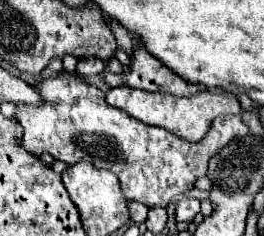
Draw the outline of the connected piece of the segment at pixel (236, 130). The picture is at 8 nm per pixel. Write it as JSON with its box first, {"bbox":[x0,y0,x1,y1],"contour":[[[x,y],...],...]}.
{"bbox":[16,72,248,208],"contour":[[[68,72],[40,82],[38,90],[42,96],[46,96],[46,104],[42,108],[18,108],[16,112],[16,118],[24,128],[22,146],[34,156],[48,152],[66,164],[86,160],[98,168],[106,168],[120,178],[124,196],[128,200],[142,202],[148,208],[166,208],[172,198],[192,190],[196,178],[206,176],[208,160],[234,136],[248,134],[240,114],[218,116],[212,122],[210,132],[200,142],[188,142],[164,128],[148,126],[140,120],[134,120],[126,112],[108,106],[98,88]]]}

